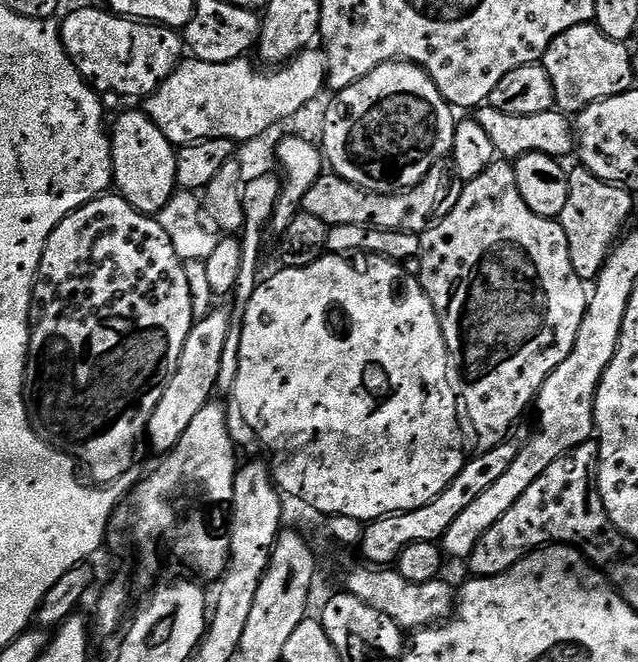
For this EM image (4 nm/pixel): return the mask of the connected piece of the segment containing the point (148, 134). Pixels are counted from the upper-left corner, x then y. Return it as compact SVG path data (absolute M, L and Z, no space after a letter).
M142 110L122 113L117 118L116 125L111 125L110 139L112 142L112 179L115 191L123 196L124 201L136 212L155 217L178 191L176 183L177 149L168 141L166 134L162 134L162 130L158 130L158 126Z

